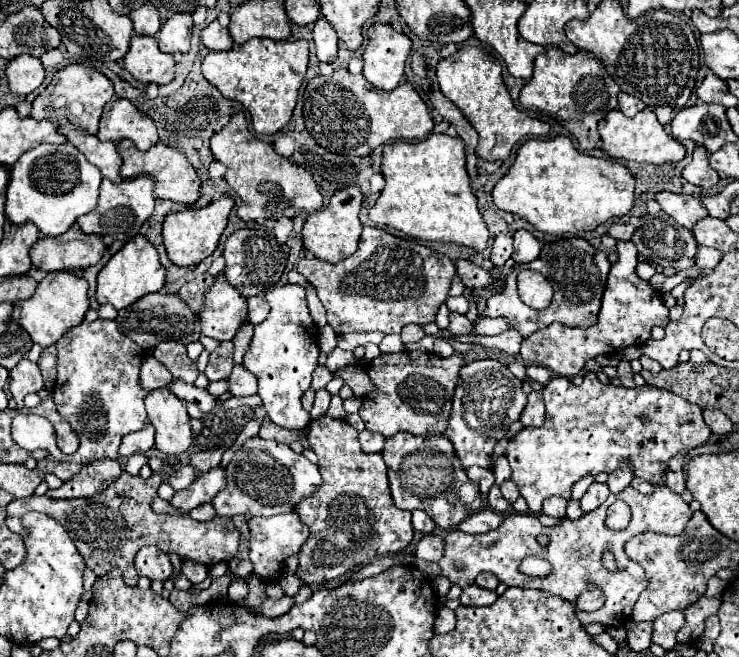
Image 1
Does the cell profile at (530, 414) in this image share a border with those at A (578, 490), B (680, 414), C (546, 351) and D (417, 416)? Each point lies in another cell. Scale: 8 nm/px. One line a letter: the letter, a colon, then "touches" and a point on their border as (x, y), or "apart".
A: apart
B: touches (545, 413)
C: apart
D: apart

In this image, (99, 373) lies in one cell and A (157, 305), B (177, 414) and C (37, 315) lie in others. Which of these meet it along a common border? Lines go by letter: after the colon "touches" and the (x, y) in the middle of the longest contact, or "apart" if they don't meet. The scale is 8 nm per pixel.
A: touches (127, 336)
B: touches (145, 408)
C: touches (67, 330)

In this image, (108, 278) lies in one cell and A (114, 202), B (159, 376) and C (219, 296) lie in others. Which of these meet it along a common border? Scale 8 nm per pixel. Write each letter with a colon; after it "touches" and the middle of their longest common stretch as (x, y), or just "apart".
A: touches (132, 237)
B: apart
C: apart

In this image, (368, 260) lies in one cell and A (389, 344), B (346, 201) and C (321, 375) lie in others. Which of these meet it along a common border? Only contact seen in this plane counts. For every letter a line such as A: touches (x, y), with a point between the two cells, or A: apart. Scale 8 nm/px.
A: touches (391, 333)
B: touches (343, 258)
C: apart

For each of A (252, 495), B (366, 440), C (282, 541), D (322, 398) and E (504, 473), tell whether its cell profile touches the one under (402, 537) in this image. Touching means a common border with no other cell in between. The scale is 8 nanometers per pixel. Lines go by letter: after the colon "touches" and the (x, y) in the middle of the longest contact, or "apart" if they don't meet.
A: touches (315, 490)
B: touches (362, 449)
C: touches (303, 525)
D: touches (319, 416)
E: apart

